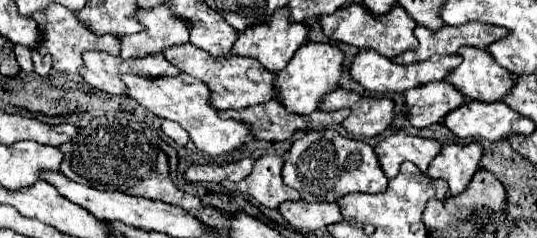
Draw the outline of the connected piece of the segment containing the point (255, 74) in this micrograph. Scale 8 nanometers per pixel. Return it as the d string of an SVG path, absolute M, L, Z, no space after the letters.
M189 42L163 50L163 56L181 72L195 76L203 84L207 84L211 90L211 106L215 106L217 110L229 110L229 108L241 110L241 108L269 102L271 98L277 96L273 88L273 74L263 70L263 66L253 58L239 58L239 56L213 58L205 50L199 50Z

